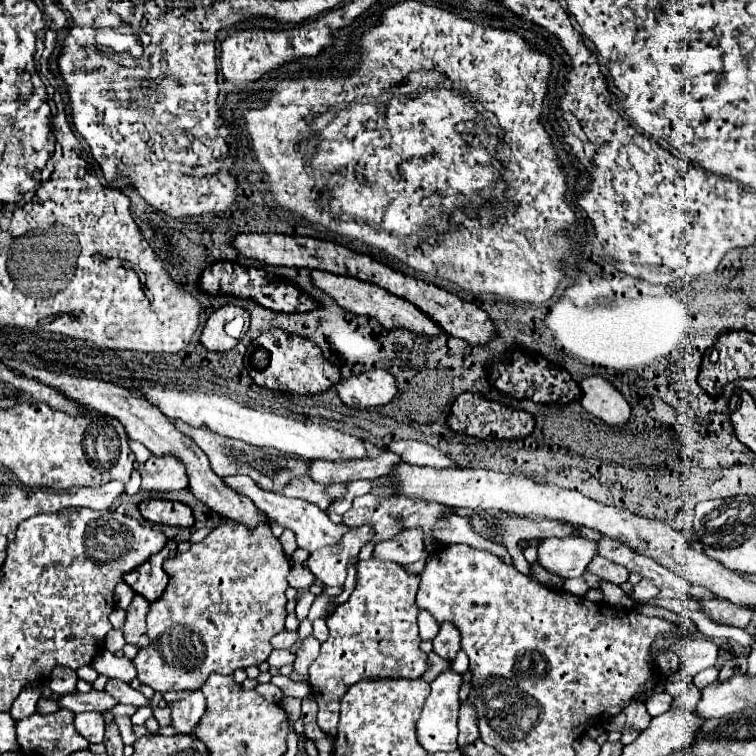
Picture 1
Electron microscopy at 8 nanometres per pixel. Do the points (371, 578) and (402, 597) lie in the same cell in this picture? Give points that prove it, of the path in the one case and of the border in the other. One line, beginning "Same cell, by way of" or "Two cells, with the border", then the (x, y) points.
Same cell, by way of (383, 593)

